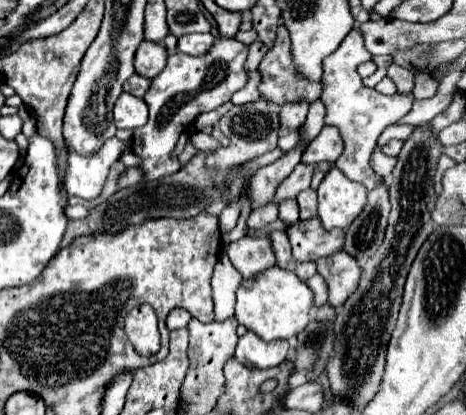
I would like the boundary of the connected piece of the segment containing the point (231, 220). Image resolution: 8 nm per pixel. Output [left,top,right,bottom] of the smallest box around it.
[220,204,240,234]

